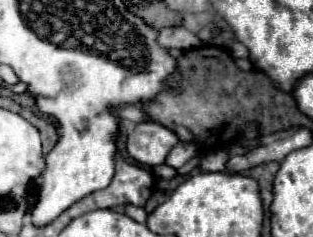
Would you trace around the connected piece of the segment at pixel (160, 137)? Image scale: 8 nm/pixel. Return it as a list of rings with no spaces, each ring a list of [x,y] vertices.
[[[145,121],[133,125],[127,135],[127,151],[129,155],[143,165],[161,165],[165,157],[179,143],[177,133],[165,129],[165,125],[157,125],[155,121]]]

